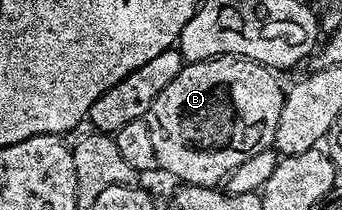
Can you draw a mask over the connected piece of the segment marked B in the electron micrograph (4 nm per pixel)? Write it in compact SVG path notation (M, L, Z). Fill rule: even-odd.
M215 56L212 60L202 60L196 64L184 63L181 74L177 74L177 78L173 78L173 82L169 82L169 86L165 86L165 90L161 90L161 94L157 94L157 102L153 102L153 106L145 117L149 130L153 134L153 147L157 150L159 168L167 171L171 176L176 176L176 181L214 188L222 185L226 181L227 175L233 170L237 170L237 166L241 166L241 162L253 158L253 154L258 154L260 150L272 147L275 143L277 122L281 118L285 95L285 88L279 85L279 80L275 76L278 75L266 64L259 64L256 60L246 60L244 56Z

